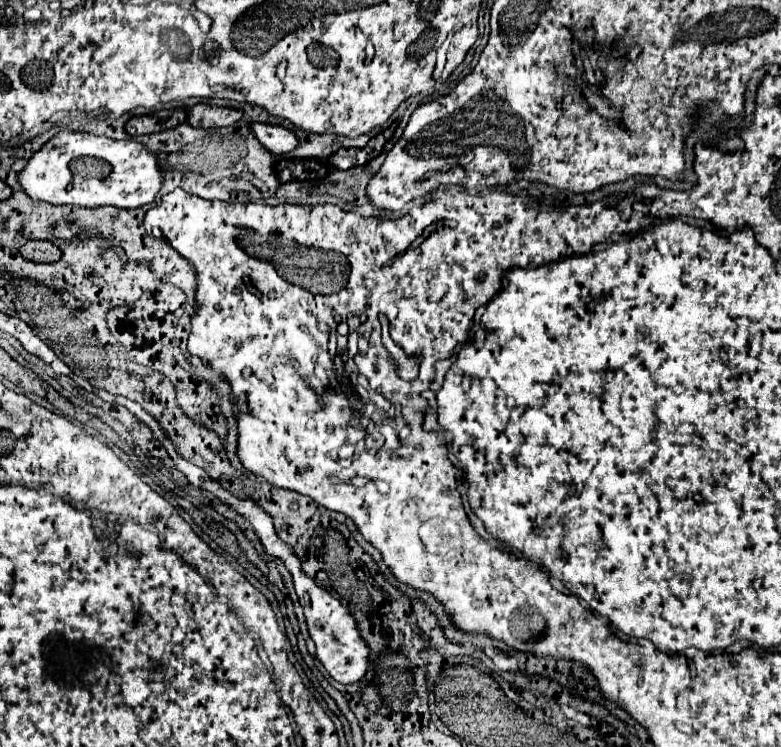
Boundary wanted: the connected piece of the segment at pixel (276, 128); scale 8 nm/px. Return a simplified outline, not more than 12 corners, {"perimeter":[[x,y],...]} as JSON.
{"perimeter":[[252,123],[258,141],[288,155],[300,139],[282,125]]}

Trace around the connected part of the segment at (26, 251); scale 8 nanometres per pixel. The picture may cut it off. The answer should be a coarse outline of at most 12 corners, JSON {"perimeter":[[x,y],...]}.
{"perimeter":[[28,241],[20,255],[34,263],[54,263],[62,253],[48,241]]}

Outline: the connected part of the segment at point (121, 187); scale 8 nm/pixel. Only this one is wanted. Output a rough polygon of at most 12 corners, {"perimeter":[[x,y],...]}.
{"perimeter":[[60,131],[18,179],[52,205],[152,203],[166,169],[136,139]]}

